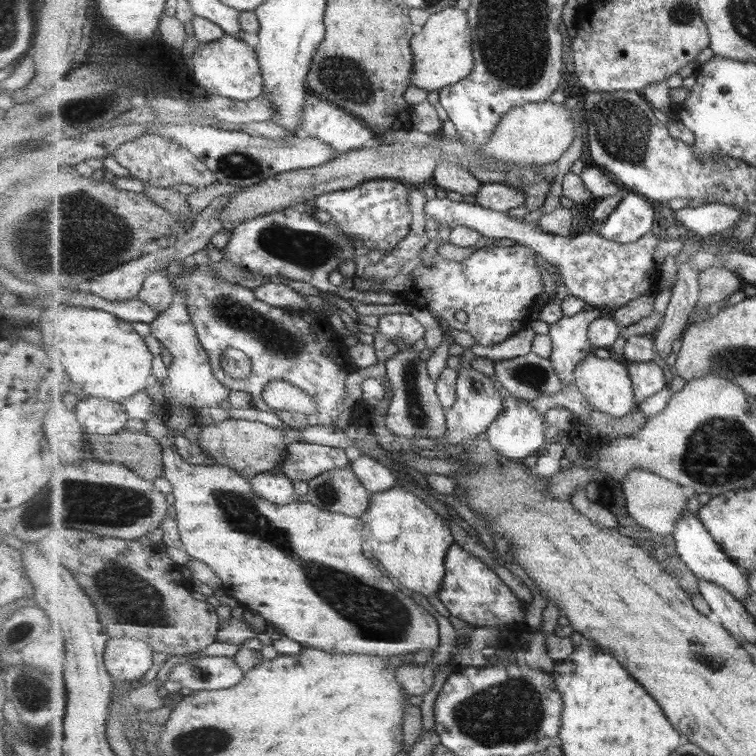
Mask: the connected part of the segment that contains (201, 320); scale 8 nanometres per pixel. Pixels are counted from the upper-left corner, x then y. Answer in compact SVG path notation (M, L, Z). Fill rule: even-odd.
M192 255L184 262L175 262L169 271L169 278L173 280L176 290L186 296L193 324L202 345L208 351L213 372L225 386L248 392L254 408L271 413L274 409L263 400L262 392L265 387L274 380L290 382L310 394L319 403L319 411L315 415L274 411L281 421L291 429L335 425L337 418L341 416L339 406L345 398L347 376L351 370L343 369L345 363L337 365L331 359L331 356L335 356L335 350L339 351L343 344L342 336L330 327L328 319L319 318L311 310L299 311L271 306L259 300L254 290L217 280L209 266L198 268ZM227 348L238 348L250 356L252 373L249 376L233 378L222 369L222 354Z

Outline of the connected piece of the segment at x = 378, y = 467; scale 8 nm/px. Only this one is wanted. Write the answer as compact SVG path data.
M362 454L359 458L351 460L350 467L371 493L383 492L398 485L398 476L394 470L372 456Z

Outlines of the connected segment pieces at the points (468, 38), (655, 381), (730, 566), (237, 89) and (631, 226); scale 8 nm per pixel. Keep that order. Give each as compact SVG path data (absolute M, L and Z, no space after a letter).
M450 6L441 12L433 13L427 24L412 38L412 51L415 65L412 70L412 85L428 92L440 91L467 78L476 64L472 49L472 26L468 13Z
M629 362L629 374L632 375L635 386L636 401L640 404L644 400L655 396L667 387L665 372L659 364L651 362Z
M686 510L686 513L682 514L682 517L678 520L673 536L676 538L682 559L699 578L714 582L717 586L729 590L742 603L746 600L750 590L752 590L748 576L741 570L741 566L724 551L721 544L710 535L707 527L700 521L697 514L693 515Z
M226 34L213 42L200 42L191 58L194 81L202 86L207 96L219 95L238 101L249 102L264 94L264 74L260 59L253 46L236 35Z
M630 192L599 232L619 244L633 244L657 226L655 214L651 200Z

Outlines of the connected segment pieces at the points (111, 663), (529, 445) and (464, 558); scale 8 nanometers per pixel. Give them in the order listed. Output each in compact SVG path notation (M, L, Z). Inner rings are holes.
M111 638L104 660L115 680L141 683L143 676L153 666L155 653L147 642L133 638Z
M507 392L504 393L503 397L504 408L502 414L486 430L488 439L499 454L522 461L527 456L537 454L537 450L545 444L545 436L547 436L549 424L528 401L524 401Z
M456 543L448 550L446 568L443 585L436 596L452 616L465 621L473 628L501 628L504 625L518 628L520 631L514 638L524 640L527 633L523 630L527 604L523 604L523 601L513 594L511 588L499 578L499 574L495 574L483 560L469 554Z

